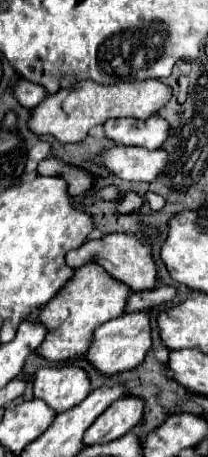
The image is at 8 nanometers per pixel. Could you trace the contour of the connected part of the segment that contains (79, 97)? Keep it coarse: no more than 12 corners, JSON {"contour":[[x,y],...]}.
{"contour":[[78,81],[32,109],[28,127],[82,141],[114,117],[148,119],[172,99],[162,81]]}

